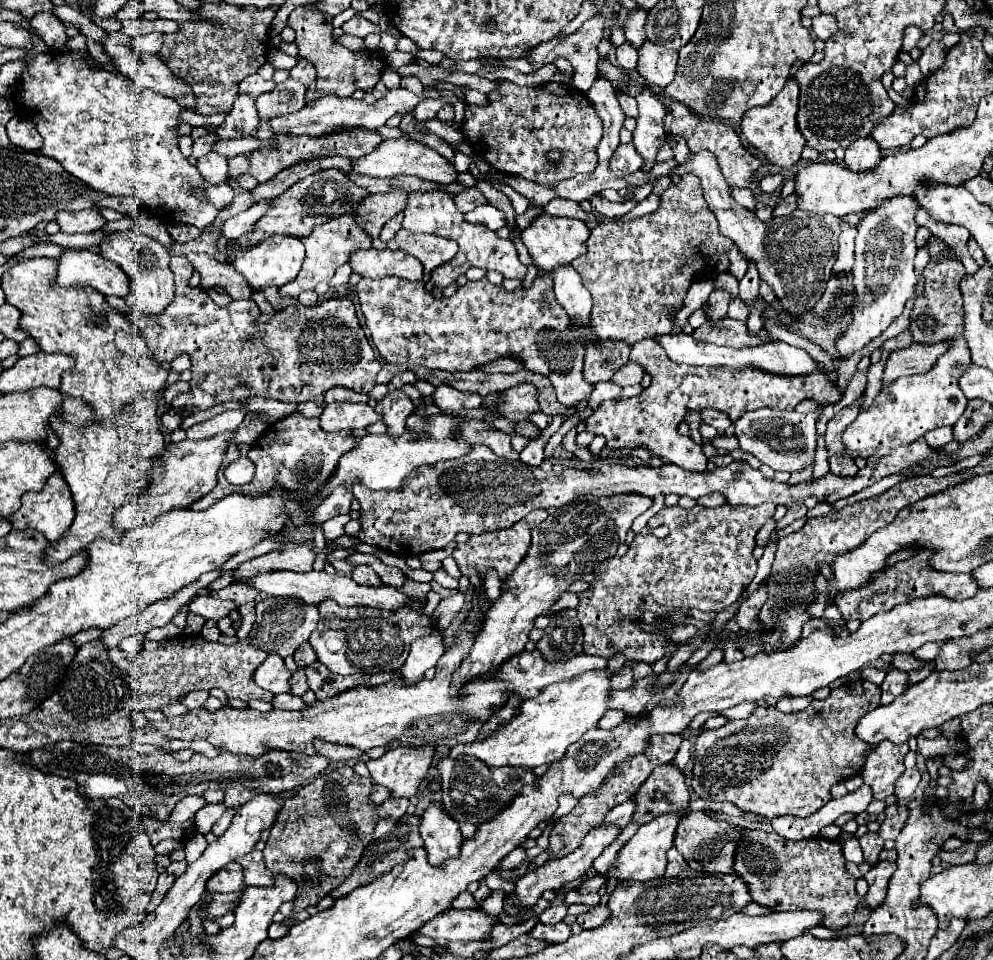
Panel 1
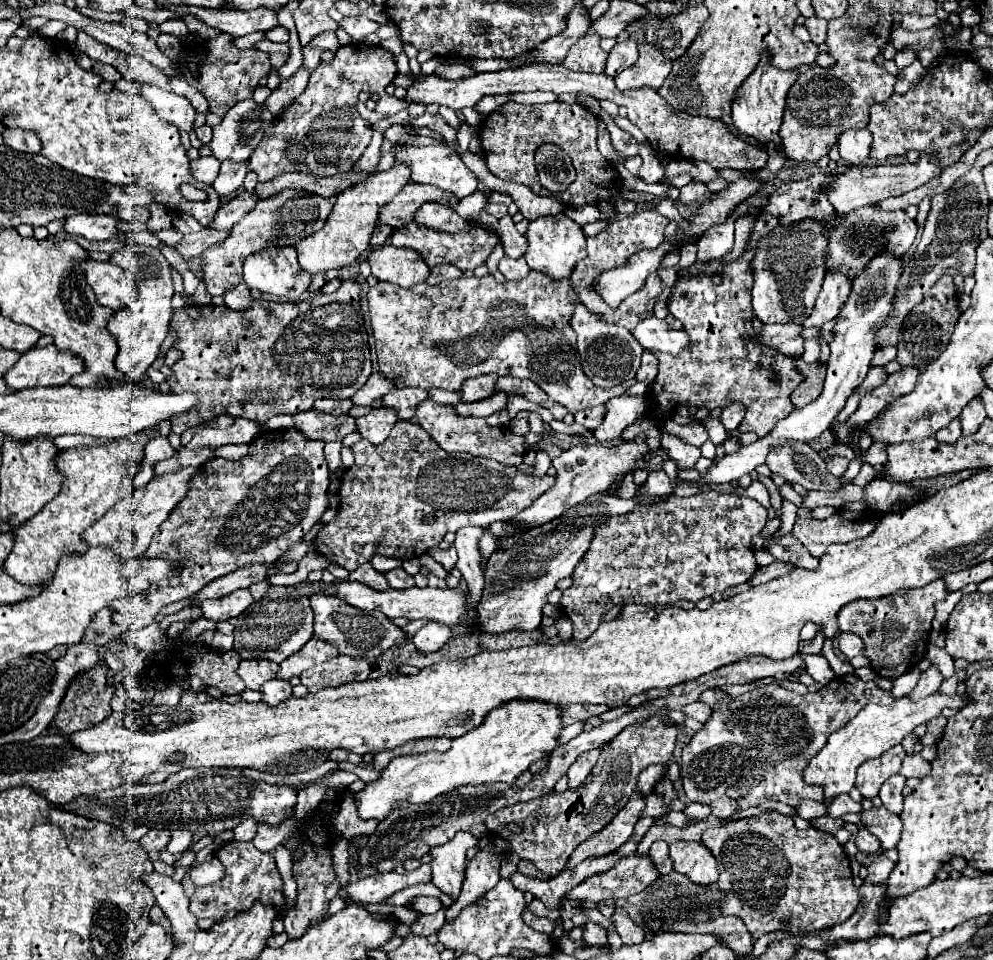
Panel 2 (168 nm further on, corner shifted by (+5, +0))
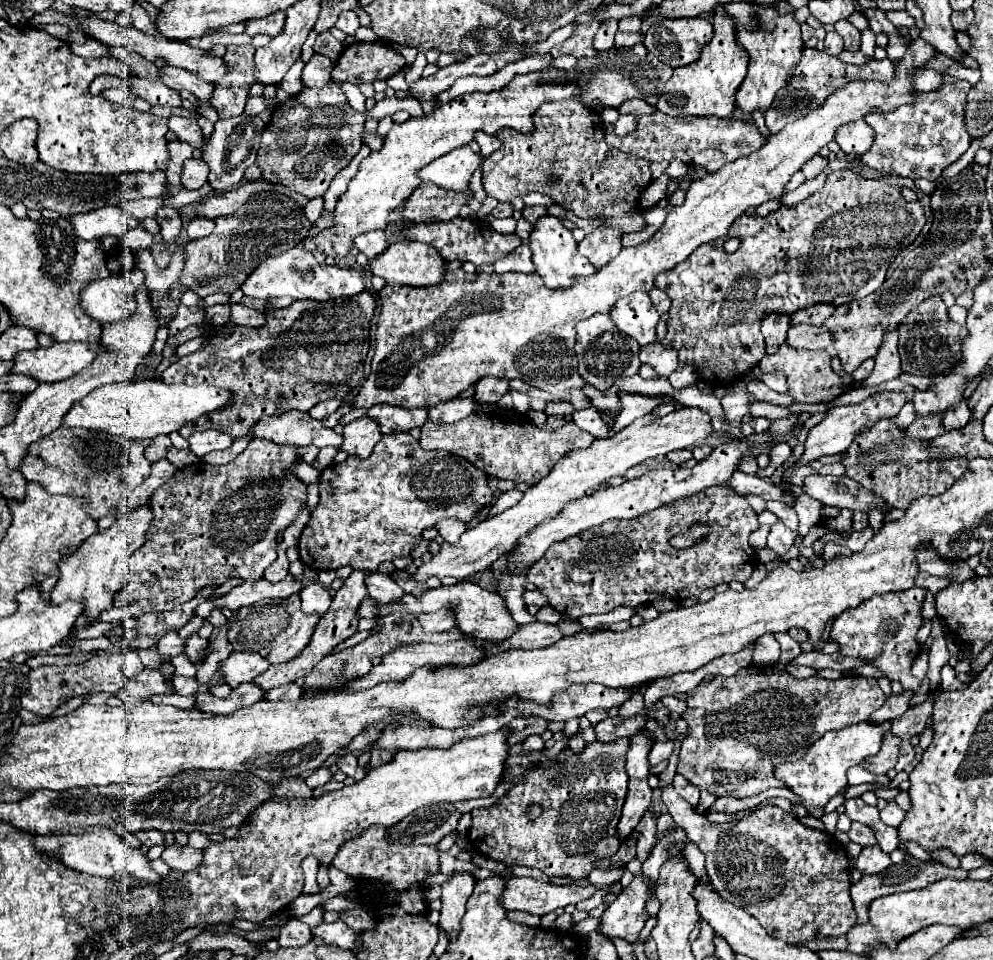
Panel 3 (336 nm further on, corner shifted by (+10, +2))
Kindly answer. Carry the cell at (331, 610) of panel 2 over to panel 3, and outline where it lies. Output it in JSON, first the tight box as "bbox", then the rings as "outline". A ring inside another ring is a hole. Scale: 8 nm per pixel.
{"bbox":[299,582,333,616],"outline":[[[319,582],[303,586],[299,596],[301,596],[301,610],[305,610],[305,614],[317,614],[317,616],[323,616],[333,600],[333,594]]]}

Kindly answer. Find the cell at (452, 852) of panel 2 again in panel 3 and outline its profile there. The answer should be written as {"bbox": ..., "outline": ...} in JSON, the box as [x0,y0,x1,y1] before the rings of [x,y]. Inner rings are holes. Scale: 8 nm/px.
{"bbox":[439,870,475,938],"outline":[[[465,870],[451,872],[451,878],[441,884],[441,920],[439,926],[447,930],[447,938],[453,938],[459,930],[461,916],[465,914],[465,902],[471,896],[475,886],[475,878]]]}

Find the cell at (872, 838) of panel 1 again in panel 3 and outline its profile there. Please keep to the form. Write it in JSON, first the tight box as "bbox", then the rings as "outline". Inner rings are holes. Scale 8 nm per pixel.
{"bbox":[847,822,875,846],"outline":[[[853,822],[853,824],[851,824],[851,830],[849,830],[847,834],[849,834],[851,842],[857,842],[857,844],[861,844],[861,846],[871,846],[871,844],[875,844],[873,830],[867,828],[865,824],[857,824],[857,822]]]}

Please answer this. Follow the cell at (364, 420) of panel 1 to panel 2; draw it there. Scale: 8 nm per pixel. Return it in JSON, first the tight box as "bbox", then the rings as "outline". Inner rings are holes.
{"bbox":[294,412,356,442],"outline":[[[298,412],[294,416],[294,430],[304,434],[310,440],[322,440],[322,442],[334,442],[342,440],[350,432],[356,432],[356,420],[352,416],[330,416],[324,412]]]}

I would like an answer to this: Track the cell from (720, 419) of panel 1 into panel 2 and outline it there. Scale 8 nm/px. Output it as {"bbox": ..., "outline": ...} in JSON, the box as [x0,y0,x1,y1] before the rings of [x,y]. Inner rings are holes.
{"bbox":[720,404,746,430],"outline":[[[730,404],[724,408],[724,414],[720,416],[722,424],[726,426],[726,430],[736,430],[744,418],[744,412],[746,408],[742,404]]]}

